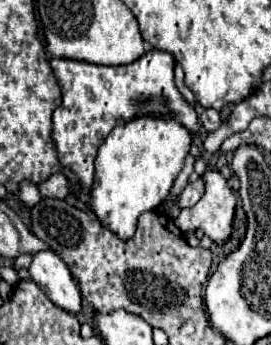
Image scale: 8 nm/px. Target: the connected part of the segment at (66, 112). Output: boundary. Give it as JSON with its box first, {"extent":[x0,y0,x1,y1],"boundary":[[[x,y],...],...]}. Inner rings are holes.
{"extent":[49,50,201,190],"boundary":[[[149,50],[139,60],[125,66],[99,66],[67,58],[51,58],[49,66],[63,96],[61,106],[53,112],[51,138],[55,142],[59,164],[77,176],[83,190],[91,190],[93,160],[103,140],[117,124],[123,124],[139,114],[175,112],[179,122],[193,134],[201,128],[193,106],[185,102],[173,82],[175,60],[169,52]]]}

